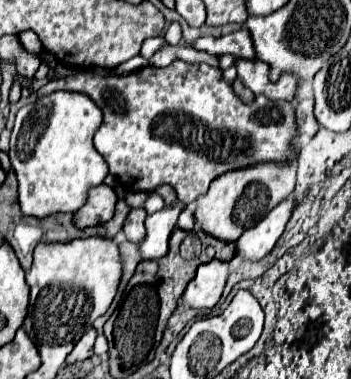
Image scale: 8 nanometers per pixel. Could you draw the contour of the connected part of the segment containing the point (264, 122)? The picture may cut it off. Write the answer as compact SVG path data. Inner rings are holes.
M173 61L169 67L143 67L131 75L109 75L99 77L95 73L77 73L63 79L51 79L41 89L39 95L53 91L79 91L87 93L103 111L103 125L95 133L95 147L109 165L109 173L115 175L127 191L153 191L157 185L173 185L179 201L193 203L197 197L209 191L215 177L231 171L235 167L247 167L245 163L259 161L285 161L289 155L297 153L297 125L295 107L287 101L271 101L263 95L249 105L241 103L231 85L223 79L223 73L207 63L189 65L183 61ZM183 83L191 83L183 91Z

